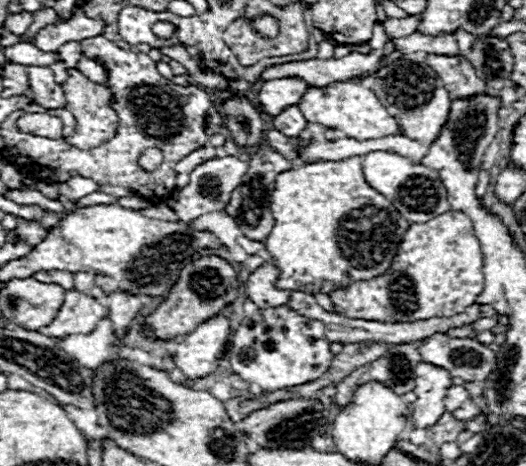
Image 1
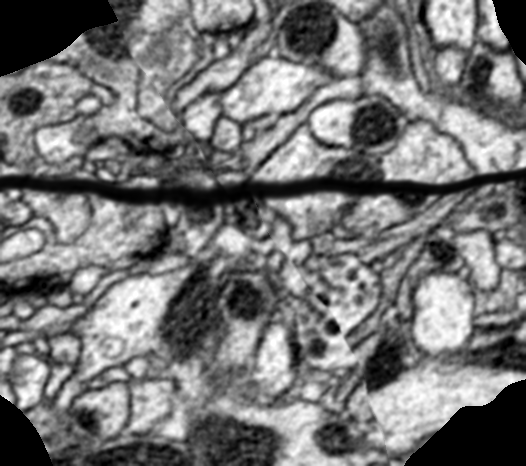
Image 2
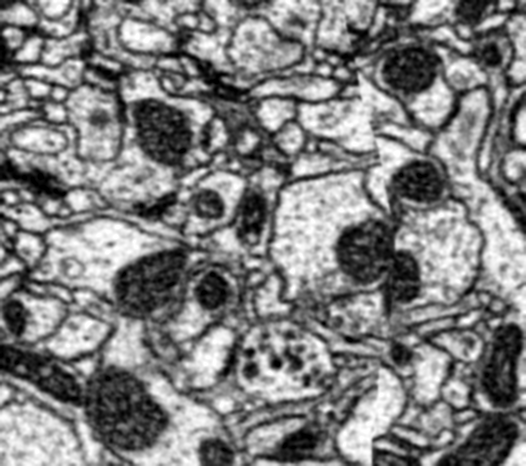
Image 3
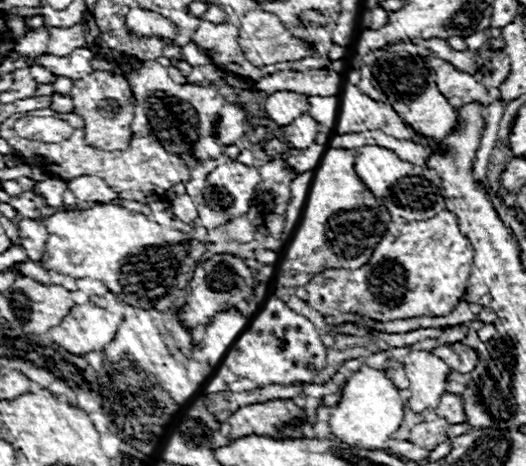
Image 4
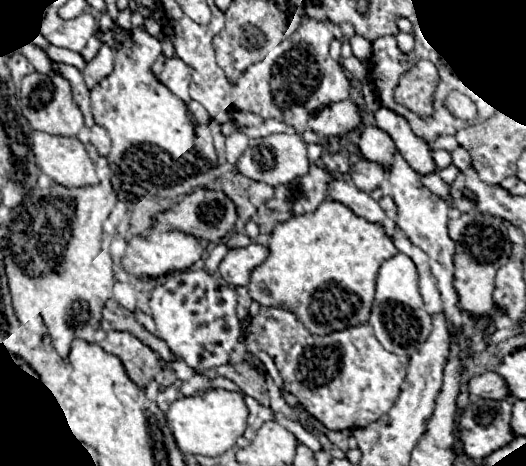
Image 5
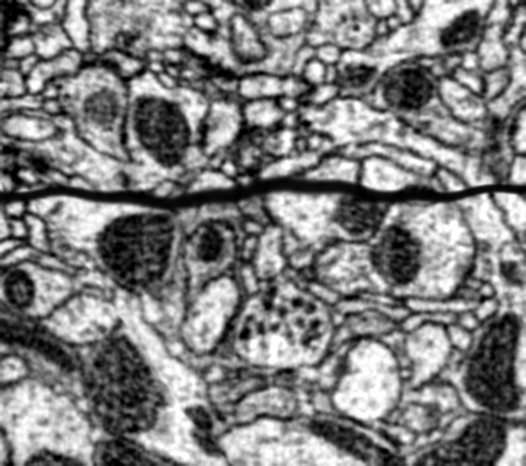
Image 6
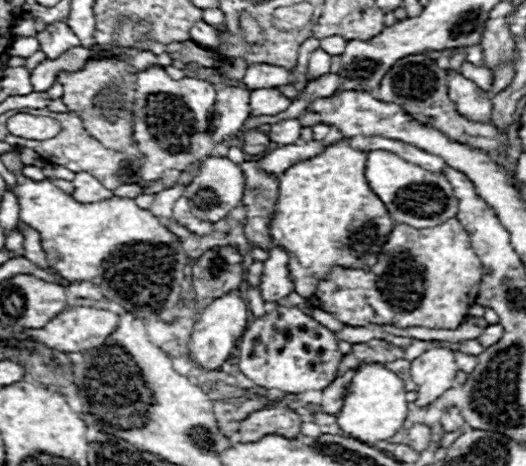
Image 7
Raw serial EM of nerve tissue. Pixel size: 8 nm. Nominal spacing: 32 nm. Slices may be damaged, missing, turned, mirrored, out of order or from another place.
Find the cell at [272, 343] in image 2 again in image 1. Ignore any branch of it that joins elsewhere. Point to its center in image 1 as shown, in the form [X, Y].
[201, 352]

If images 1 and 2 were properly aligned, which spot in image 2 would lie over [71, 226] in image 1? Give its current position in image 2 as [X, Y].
[98, 321]

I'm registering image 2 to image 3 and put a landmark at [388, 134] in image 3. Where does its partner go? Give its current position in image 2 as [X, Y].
[324, 99]

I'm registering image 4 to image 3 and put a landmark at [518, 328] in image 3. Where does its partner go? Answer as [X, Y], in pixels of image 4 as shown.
[513, 339]

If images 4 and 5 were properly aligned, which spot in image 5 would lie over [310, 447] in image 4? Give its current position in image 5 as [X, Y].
[139, 404]

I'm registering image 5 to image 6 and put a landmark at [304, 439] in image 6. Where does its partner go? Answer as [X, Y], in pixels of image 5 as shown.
[129, 406]

